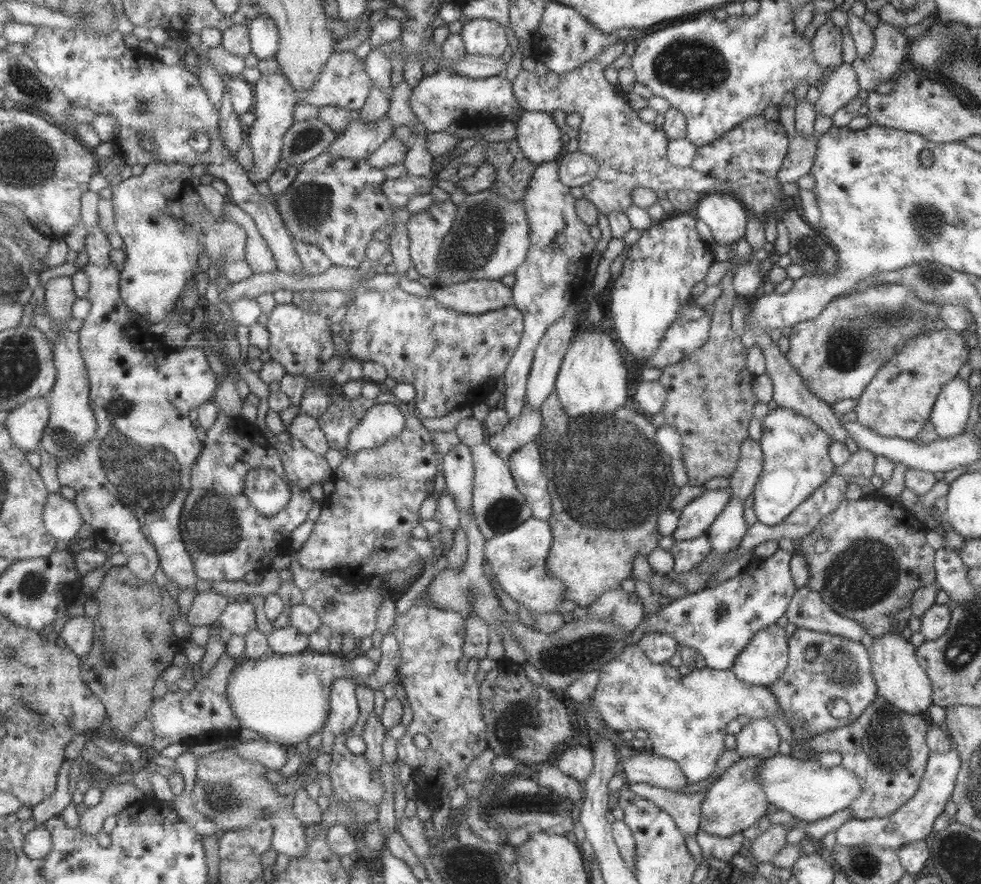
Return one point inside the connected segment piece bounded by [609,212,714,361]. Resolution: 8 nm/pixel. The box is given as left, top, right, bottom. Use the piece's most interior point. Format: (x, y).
(669, 258)

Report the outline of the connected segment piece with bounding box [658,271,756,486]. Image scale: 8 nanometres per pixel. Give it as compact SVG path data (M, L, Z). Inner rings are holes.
M727 271L723 278L718 282L718 284L722 287L722 291L720 292L720 297L717 297L712 305L713 311L710 313L711 325L709 325L709 333L707 333L707 340L705 340L705 345L702 345L701 348L697 349L696 352L691 353L689 357L685 358L683 361L669 365L665 367L665 369L661 370L661 375L659 376L658 382L665 388L665 405L663 405L663 409L660 410L660 414L663 415L664 424L667 427L671 427L673 430L678 432L678 435L682 440L682 449L681 449L681 460L683 460L683 466L685 466L685 476L687 476L687 485L689 486L699 486L704 484L705 481L711 480L713 477L723 477L729 479L736 468L737 460L740 456L740 444L744 438L747 438L747 425L749 424L749 420L752 417L753 405L756 403L755 398L753 398L753 389L752 383L754 377L749 374L746 370L745 366L745 358L747 356L748 350L748 342L745 337L739 337L733 330L731 330L731 320L730 320L730 312L734 306L734 302L736 302L736 292L733 288L732 276L734 273L732 271Z

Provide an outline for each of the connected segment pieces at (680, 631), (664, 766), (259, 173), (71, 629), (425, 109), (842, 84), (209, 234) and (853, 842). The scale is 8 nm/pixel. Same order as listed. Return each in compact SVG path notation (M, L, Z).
M777 549L771 556L763 559L761 564L755 564L747 568L745 572L740 572L732 578L718 583L715 587L698 590L671 600L666 606L659 606L656 615L647 615L645 623L645 633L658 632L670 634L679 644L679 646L689 646L699 653L707 667L713 670L727 670L733 666L735 657L741 652L741 649L752 639L753 633L760 628L775 624L777 618L785 614L785 610L796 591L793 579L790 573L789 561L792 554Z
M634 750L629 759L622 759L628 784L645 783L679 793L688 784L677 764L671 759L657 756L651 751Z
M280 67L282 73L269 72L262 74L259 81L254 85L255 87L255 114L257 117L257 122L255 125L247 130L248 133L248 144L252 150L253 154L253 169L251 173L253 174L253 182L259 182L269 180L269 177L279 168L279 162L283 160L284 151L284 136L295 123L295 113L297 105L300 103L300 98L296 92L296 88L291 84L291 81L284 74L282 68Z
M85 616L73 618L65 622L59 636L63 638L66 646L76 652L79 657L87 656L94 647L95 619Z
M435 70L429 76L424 79L413 88L411 96L409 98L410 108L413 110L415 116L417 116L420 123L426 128L427 132L442 132L447 130L455 118L463 118L463 116L475 116L477 112L485 112L485 110L493 110L495 116L509 116L513 114L517 108L523 108L520 106L520 102L514 93L514 83L503 77L503 75L490 76L489 78L471 78L470 76L461 76L454 72L454 70Z
M842 62L819 87L820 95L813 103L814 112L833 116L838 108L857 96L859 89L854 69L850 64Z
M153 161L145 166L140 175L131 175L113 185L111 199L117 217L117 232L123 238L123 246L127 252L126 261L121 267L121 294L127 306L141 316L149 316L150 323L165 321L169 313L179 307L181 298L197 274L201 254L205 254L217 266L222 266L224 276L230 283L248 279L255 274L246 259L246 230L228 217L226 212L222 219L212 215L204 205L202 196L192 192L191 179L190 164Z
M949 749L945 752L930 752L926 758L923 776L914 796L887 818L855 819L843 822L837 828L835 846L878 845L881 848L897 850L911 842L925 840L933 830L936 817L944 812L944 806L951 798L954 780L960 767L958 752Z

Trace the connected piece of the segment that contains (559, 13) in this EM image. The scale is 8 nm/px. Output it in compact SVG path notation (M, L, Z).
M549 1L542 23L534 37L537 50L533 52L536 61L544 63L555 74L563 76L578 66L593 60L606 46L618 41L616 35L598 31L581 13L571 6Z

